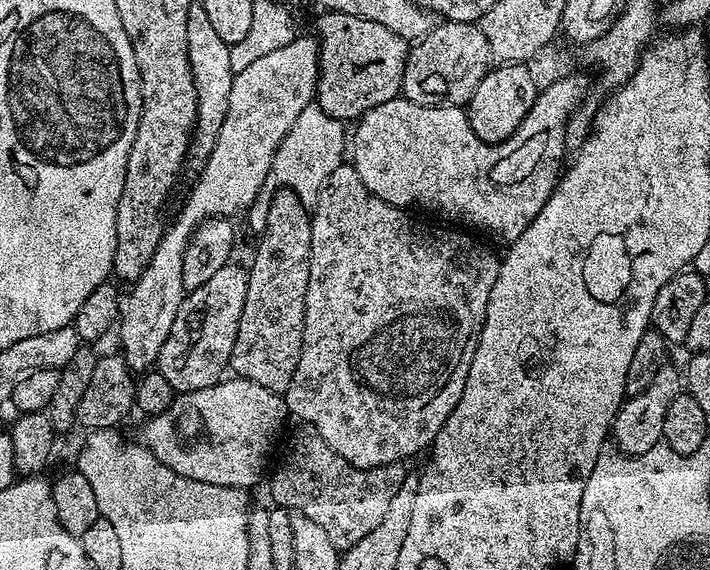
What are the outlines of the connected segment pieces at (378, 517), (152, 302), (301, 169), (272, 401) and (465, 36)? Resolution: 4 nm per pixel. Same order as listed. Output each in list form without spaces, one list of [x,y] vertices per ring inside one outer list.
[[[311,426],[300,429],[288,440],[284,461],[272,476],[270,494],[277,507],[297,511],[318,523],[338,552],[366,538],[386,518],[394,495],[406,475],[403,463],[384,464],[380,468],[355,468],[342,458]]]
[[[139,277],[131,285],[132,293],[119,301],[120,344],[124,363],[133,373],[143,374],[160,359],[162,342],[170,334],[170,326],[174,326],[174,314],[178,314],[178,306],[182,306],[186,289],[182,278],[176,280],[144,280]]]
[[[309,106],[302,110],[302,114],[298,114],[298,118],[294,122],[294,126],[290,126],[290,130],[286,134],[286,138],[282,138],[282,142],[278,146],[278,150],[274,154],[274,158],[270,162],[270,170],[264,179],[264,186],[260,189],[260,195],[256,197],[255,202],[250,207],[252,214],[253,233],[259,234],[264,230],[264,219],[268,213],[268,203],[272,200],[273,192],[289,188],[294,194],[298,194],[298,198],[305,206],[315,205],[318,194],[322,190],[322,186],[326,182],[326,178],[330,178],[330,174],[334,174],[334,170],[339,164],[345,163],[346,160],[346,132],[344,136],[345,125],[339,120],[335,120],[330,114],[326,114],[318,106]]]
[[[225,378],[206,390],[177,395],[171,408],[147,421],[142,440],[178,476],[249,490],[259,482],[268,460],[268,447],[288,415],[281,393],[266,390],[258,382]]]
[[[437,23],[432,31],[424,35],[423,40],[411,45],[404,71],[403,99],[429,106],[435,105],[437,101],[448,106],[467,105],[492,63],[490,42],[479,23]]]

